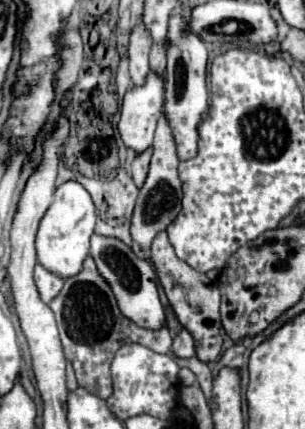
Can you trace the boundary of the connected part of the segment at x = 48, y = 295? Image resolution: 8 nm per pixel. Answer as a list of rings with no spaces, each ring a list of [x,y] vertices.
[[[37,265],[35,267],[35,285],[39,289],[41,301],[43,303],[51,303],[59,295],[59,291],[63,287],[63,279],[57,277],[57,275],[53,275],[53,273],[49,273],[41,265]]]

